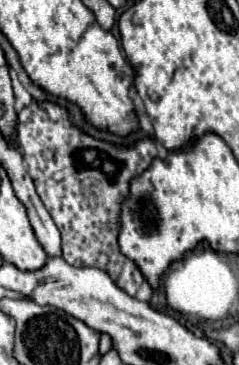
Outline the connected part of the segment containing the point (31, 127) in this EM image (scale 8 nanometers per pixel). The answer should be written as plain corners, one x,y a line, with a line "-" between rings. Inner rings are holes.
36,101
18,113
16,133
36,191
62,233
62,257
74,267
100,267
108,271
112,281
134,297
144,275
120,251
120,213
122,203
130,195
130,181
140,177
156,159
156,143
144,139
134,147
114,147
72,127
62,107

